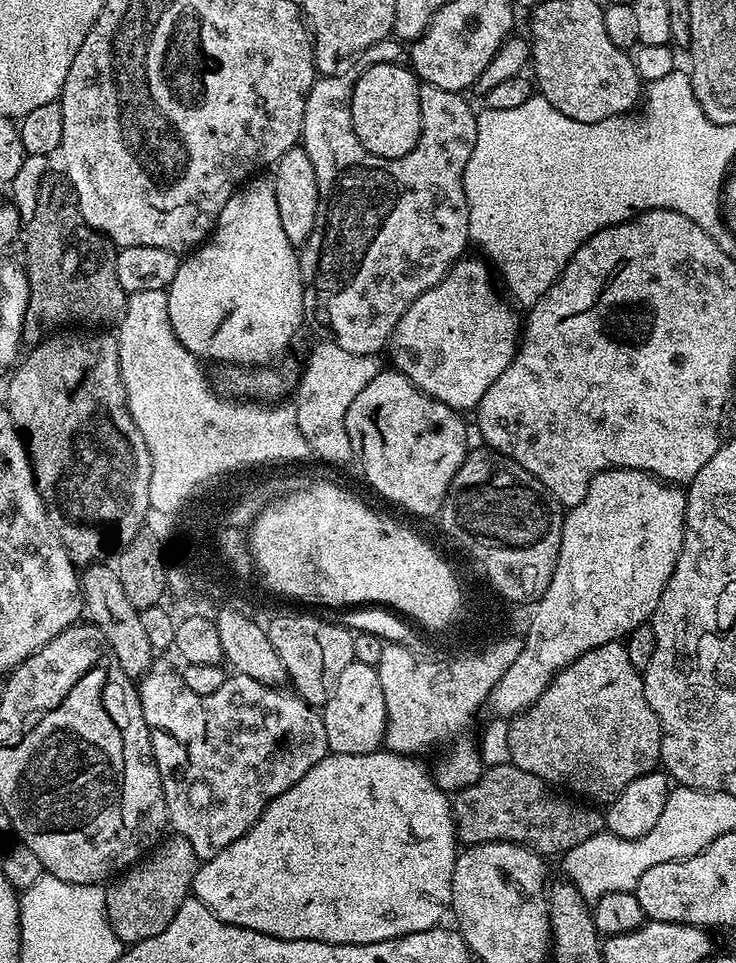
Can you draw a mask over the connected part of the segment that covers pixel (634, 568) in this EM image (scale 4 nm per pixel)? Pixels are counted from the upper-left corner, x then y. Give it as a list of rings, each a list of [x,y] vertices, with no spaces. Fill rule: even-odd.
[[[608,468],[605,472],[600,472],[591,482],[586,490],[586,498],[578,502],[578,506],[567,509],[564,525],[562,526],[562,542],[560,543],[560,553],[558,562],[554,566],[554,574],[550,578],[550,586],[546,586],[546,594],[536,601],[531,609],[532,617],[530,626],[522,640],[522,647],[518,658],[502,674],[498,686],[488,695],[487,707],[493,708],[497,717],[515,718],[520,713],[526,711],[546,690],[546,686],[564,669],[567,664],[573,664],[582,654],[594,650],[598,646],[608,644],[612,640],[620,640],[627,637],[628,633],[633,632],[639,624],[647,624],[651,621],[654,610],[658,606],[658,598],[662,598],[662,590],[666,582],[670,582],[670,574],[674,574],[674,566],[678,562],[678,554],[682,550],[682,538],[684,537],[684,515],[688,497],[683,487],[669,484],[658,480],[648,472],[634,470],[633,468]]]

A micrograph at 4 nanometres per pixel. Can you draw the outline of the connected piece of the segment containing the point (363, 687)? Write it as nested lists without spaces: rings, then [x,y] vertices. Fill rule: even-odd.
[[[352,660],[350,666],[338,678],[338,686],[330,702],[322,706],[324,725],[326,726],[326,742],[329,753],[338,754],[370,754],[381,751],[386,734],[386,698],[382,698],[382,682],[378,678],[375,667]]]

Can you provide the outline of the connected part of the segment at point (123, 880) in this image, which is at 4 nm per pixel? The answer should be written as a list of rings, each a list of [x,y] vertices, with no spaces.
[[[172,834],[140,863],[123,873],[111,885],[113,888],[107,889],[106,914],[121,945],[131,946],[146,938],[154,938],[154,934],[162,934],[162,930],[174,922],[174,914],[178,914],[182,902],[191,893],[197,867],[194,846],[190,846],[184,836]]]

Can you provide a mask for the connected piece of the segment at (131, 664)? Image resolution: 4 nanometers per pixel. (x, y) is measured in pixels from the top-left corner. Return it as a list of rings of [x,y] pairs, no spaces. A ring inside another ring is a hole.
[[[104,566],[89,567],[82,576],[82,591],[86,603],[87,619],[93,620],[89,621],[108,641],[108,645],[118,658],[124,673],[133,678],[143,678],[153,671],[154,649],[146,634],[146,626],[142,624],[141,609],[136,607],[130,594],[126,592],[126,586],[122,586],[119,571],[115,567],[100,567]]]

